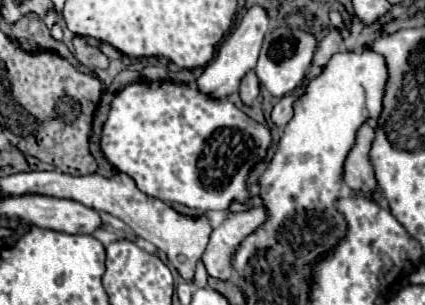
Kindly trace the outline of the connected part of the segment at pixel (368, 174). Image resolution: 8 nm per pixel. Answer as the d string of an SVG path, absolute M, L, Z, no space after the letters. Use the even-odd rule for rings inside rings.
M365 122L357 130L357 140L355 140L353 148L349 150L349 156L347 156L345 164L343 164L343 182L351 190L373 192L377 188L373 168L367 166L371 140L373 140L373 128Z

